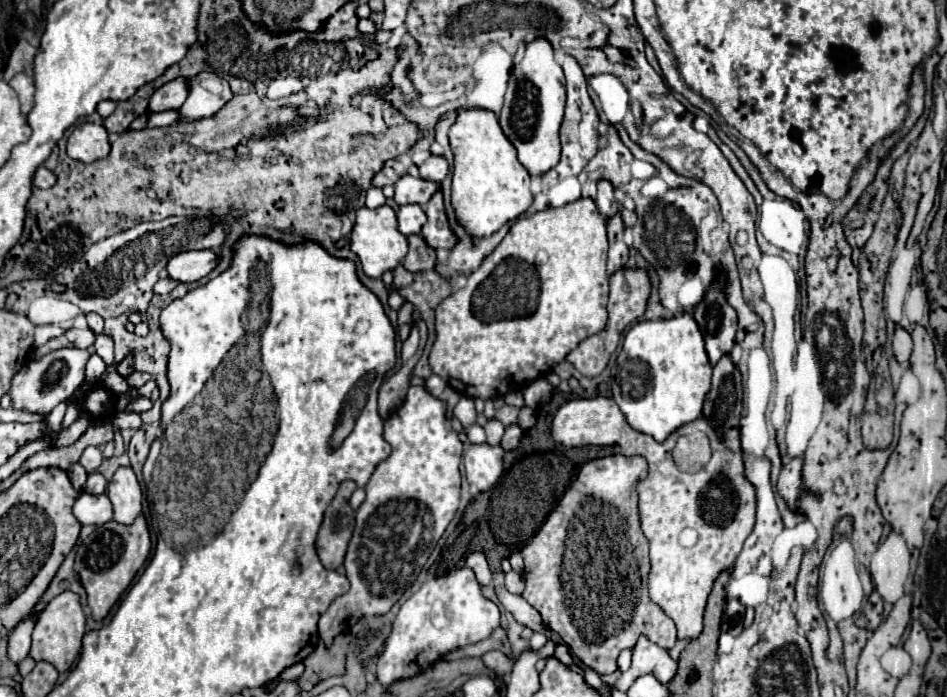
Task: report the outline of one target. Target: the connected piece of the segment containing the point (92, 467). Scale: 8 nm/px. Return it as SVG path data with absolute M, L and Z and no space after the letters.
M96 445L86 447L84 453L82 453L82 457L80 457L80 463L82 463L82 467L84 467L88 473L96 471L96 469L100 467L100 463L102 463L102 453L100 453L100 449L98 449Z

